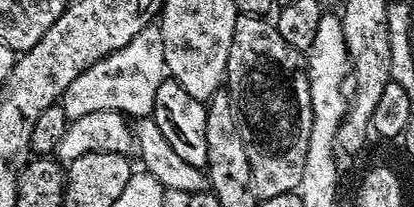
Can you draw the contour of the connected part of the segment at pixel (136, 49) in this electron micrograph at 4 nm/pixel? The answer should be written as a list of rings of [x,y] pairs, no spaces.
[[[152,23],[145,27],[145,31],[141,31],[141,35],[137,35],[132,41],[125,43],[125,47],[113,51],[108,57],[103,57],[97,63],[93,63],[93,67],[81,71],[81,75],[77,75],[77,79],[73,79],[73,83],[69,83],[69,87],[65,87],[61,104],[67,120],[72,122],[81,119],[81,115],[93,115],[93,111],[113,111],[114,109],[131,119],[150,117],[155,111],[157,87],[161,87],[166,73],[165,43],[161,39],[158,24]]]

